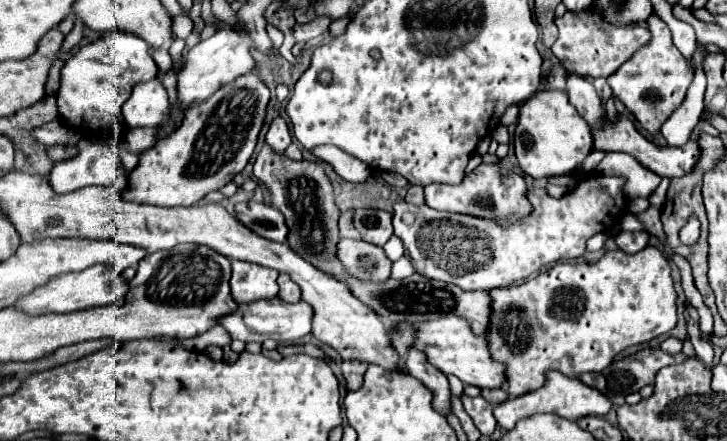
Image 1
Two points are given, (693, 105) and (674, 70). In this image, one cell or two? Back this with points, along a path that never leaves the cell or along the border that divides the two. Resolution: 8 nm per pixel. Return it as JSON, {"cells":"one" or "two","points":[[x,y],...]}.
{"cells":"two","points":[[659,133],[665,121],[685,100],[687,89],[694,79],[694,72]]}

